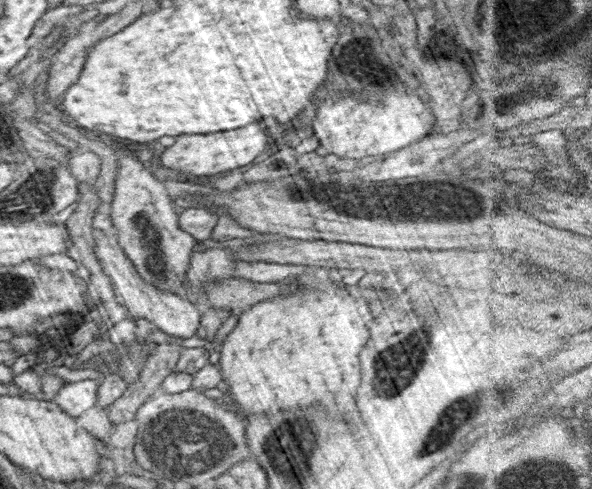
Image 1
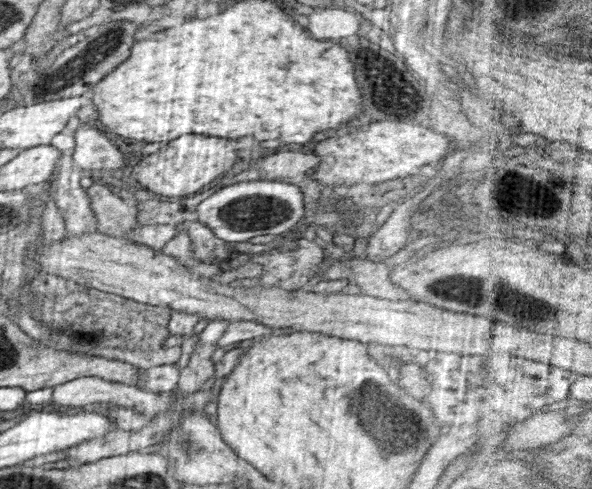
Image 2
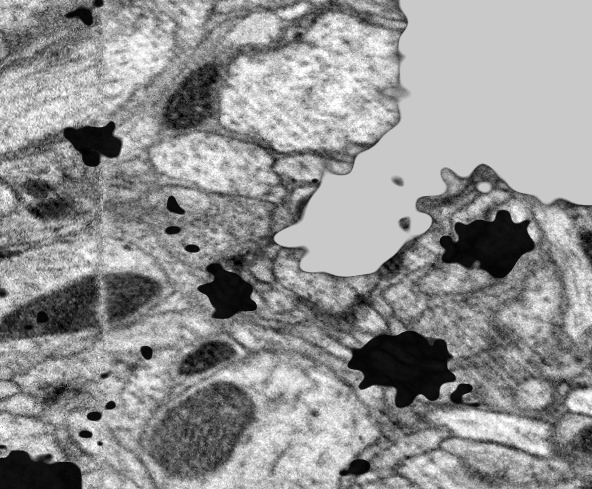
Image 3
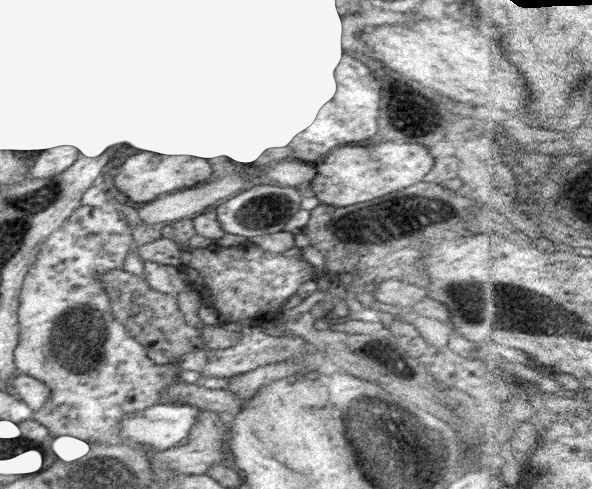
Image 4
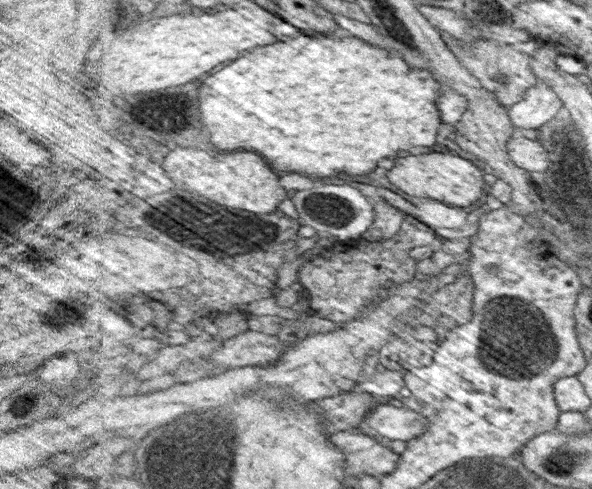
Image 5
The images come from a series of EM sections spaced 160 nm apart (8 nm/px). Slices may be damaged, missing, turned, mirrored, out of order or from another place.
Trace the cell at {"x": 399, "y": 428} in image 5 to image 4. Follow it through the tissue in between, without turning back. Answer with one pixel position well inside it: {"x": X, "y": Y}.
{"x": 162, "y": 426}

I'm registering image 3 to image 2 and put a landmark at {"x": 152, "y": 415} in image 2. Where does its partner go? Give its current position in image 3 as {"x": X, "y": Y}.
{"x": 439, "y": 415}

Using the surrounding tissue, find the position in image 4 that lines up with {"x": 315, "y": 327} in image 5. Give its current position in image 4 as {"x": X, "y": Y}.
{"x": 276, "y": 327}

